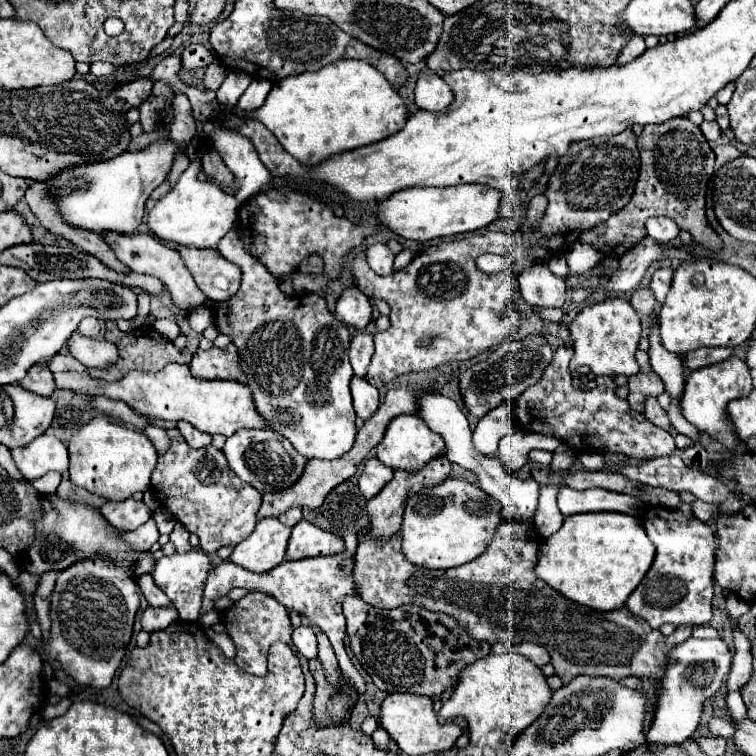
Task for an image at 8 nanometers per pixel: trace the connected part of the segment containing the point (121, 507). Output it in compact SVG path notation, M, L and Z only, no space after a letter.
M133 498L123 502L105 502L101 506L101 514L119 532L135 530L151 518L151 510L143 502L137 502Z

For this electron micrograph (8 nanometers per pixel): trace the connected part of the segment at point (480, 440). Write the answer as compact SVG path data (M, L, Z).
M501 404L499 408L491 410L487 416L483 416L473 430L473 448L481 456L491 456L491 450L497 450L499 440L505 434L515 432L515 424L511 422L511 412L507 404Z

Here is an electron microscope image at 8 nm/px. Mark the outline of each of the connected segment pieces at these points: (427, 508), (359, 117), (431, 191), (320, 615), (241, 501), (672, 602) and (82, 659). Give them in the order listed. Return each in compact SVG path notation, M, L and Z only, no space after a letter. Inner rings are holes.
M447 478L409 498L399 530L401 550L415 566L429 570L455 568L471 562L487 548L499 522L501 508L493 498L465 480Z
M339 60L331 66L325 66L317 72L303 72L299 76L289 76L273 86L269 92L265 104L253 113L247 113L236 105L218 105L212 112L210 119L221 117L223 120L241 126L245 120L254 118L261 120L281 142L281 146L297 158L301 164L319 164L327 156L343 150L353 150L359 146L367 146L371 142L379 142L395 132L399 132L405 126L407 120L407 108L403 98L397 94L397 90L387 82L387 78L377 72L377 68L361 62L361 60Z
M459 184L449 188L407 188L379 202L379 224L409 240L433 240L479 230L499 216L503 192L485 184Z
M347 552L337 554L337 556L287 560L287 562L281 562L279 566L275 566L273 570L263 572L263 574L253 574L245 568L239 568L233 562L221 562L211 568L211 572L207 576L207 584L203 588L203 596L209 600L217 600L217 598L223 598L231 588L245 588L245 590L263 592L263 594L273 596L289 612L297 612L297 614L305 616L311 626L315 626L327 634L327 638L337 654L343 678L349 680L349 684L357 690L357 694L365 694L367 684L365 684L363 676L357 672L357 668L353 666L353 662L349 660L345 646L343 646L345 616L341 612L341 602L343 602L343 596L357 594L355 584L353 584L353 564L355 562L351 560L351 556Z
M177 428L167 430L171 446L159 456L159 464L151 476L151 488L155 500L161 508L169 510L175 520L179 520L189 532L197 534L201 540L201 550L211 554L221 546L237 546L245 540L255 524L257 510L261 506L261 494L249 484L243 484L227 468L227 460L221 450L207 446L203 450L193 450L183 440Z
M689 504L679 508L649 506L643 512L643 526L647 536L657 548L653 566L627 598L625 606L633 616L649 622L651 628L661 624L707 624L713 616L713 566L715 566L715 534L713 530L697 520Z
M103 554L83 558L59 572L51 594L51 634L43 642L43 652L49 660L59 662L75 682L107 688L125 656L137 610L137 582L127 564L113 562ZM55 630L63 634L57 636Z

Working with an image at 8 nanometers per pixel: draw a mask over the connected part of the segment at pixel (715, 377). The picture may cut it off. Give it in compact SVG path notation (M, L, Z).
M731 356L719 364L703 366L703 368L689 374L689 378L685 382L685 392L681 396L681 408L683 408L681 412L699 432L707 432L709 436L717 438L719 442L723 442L731 450L737 446L739 440L735 436L731 436L731 426L729 426L729 420L723 412L727 408L727 402L737 400L737 398L745 398L751 394L751 390L753 390L751 374L749 374L745 360L741 360L739 356Z

